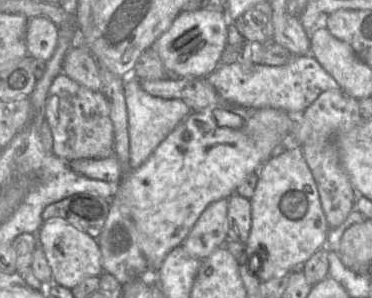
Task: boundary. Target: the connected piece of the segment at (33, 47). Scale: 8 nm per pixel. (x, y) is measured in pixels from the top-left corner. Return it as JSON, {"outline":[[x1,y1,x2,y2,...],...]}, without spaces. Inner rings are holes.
{"outline":[[47,17,29,19,26,32,28,56,48,61,55,52,60,29]]}

